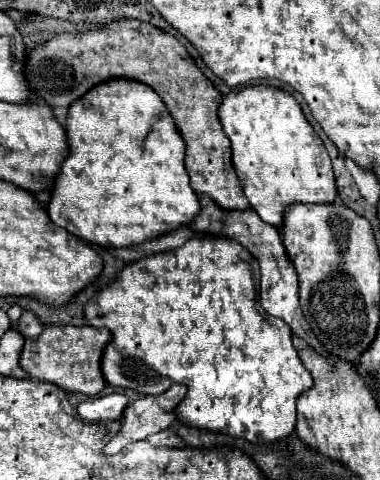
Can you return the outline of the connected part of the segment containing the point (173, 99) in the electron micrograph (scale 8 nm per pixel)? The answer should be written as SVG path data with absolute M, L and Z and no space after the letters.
M124 19L104 29L78 35L62 33L42 47L28 51L26 77L30 85L34 85L38 99L50 107L70 107L72 101L84 97L92 87L110 79L132 79L152 87L166 103L186 141L186 167L190 171L192 189L198 195L210 197L222 211L252 209L242 193L238 175L234 175L230 139L218 121L222 93L204 77L176 37L134 19Z

